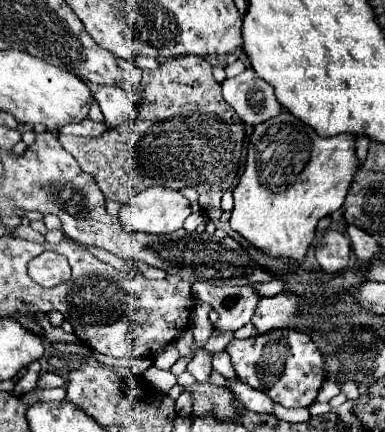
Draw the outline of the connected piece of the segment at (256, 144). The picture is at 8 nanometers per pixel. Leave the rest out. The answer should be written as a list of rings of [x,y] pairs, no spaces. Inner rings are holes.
[[[282,109],[282,113],[278,113],[276,117],[270,117],[268,121],[254,125],[252,129],[246,167],[240,177],[240,183],[234,189],[230,227],[270,257],[290,257],[300,263],[314,239],[316,223],[342,207],[344,197],[348,193],[348,185],[358,173],[358,169],[360,161],[356,155],[354,135],[342,133],[334,137],[320,137],[310,125],[304,125],[292,113]]]

